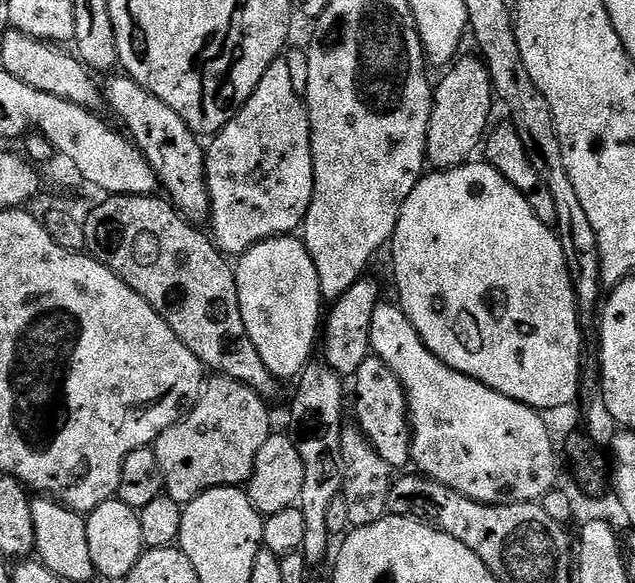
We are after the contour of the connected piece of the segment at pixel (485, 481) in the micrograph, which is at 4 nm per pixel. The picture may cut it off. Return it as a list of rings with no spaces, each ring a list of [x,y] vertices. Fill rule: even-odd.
[[[379,302],[374,307],[372,330],[370,331],[370,351],[386,363],[388,370],[392,370],[392,374],[396,374],[396,378],[400,378],[402,389],[406,391],[406,406],[410,417],[410,458],[413,467],[418,467],[415,469],[427,480],[440,482],[481,504],[532,504],[541,501],[542,497],[555,491],[557,484],[554,483],[558,480],[558,456],[554,453],[554,440],[550,437],[545,422],[542,421],[543,413],[539,409],[516,402],[512,398],[484,386],[484,382],[480,382],[476,378],[468,378],[468,374],[460,374],[460,370],[452,370],[452,366],[440,362],[440,358],[436,358],[436,354],[432,354],[432,350],[428,350],[428,346],[424,346],[420,334],[416,334],[412,322],[405,316],[397,303]]]

